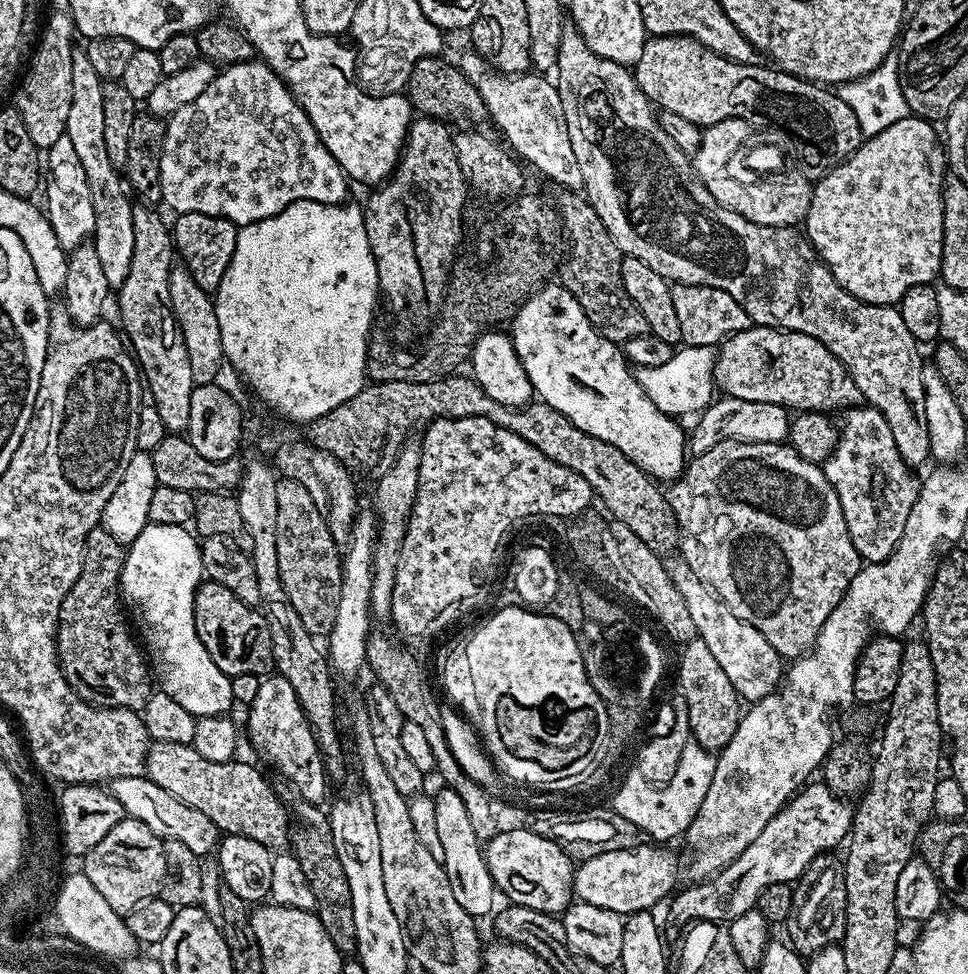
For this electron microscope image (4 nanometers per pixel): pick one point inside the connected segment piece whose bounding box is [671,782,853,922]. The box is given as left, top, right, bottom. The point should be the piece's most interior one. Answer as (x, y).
(814, 820)

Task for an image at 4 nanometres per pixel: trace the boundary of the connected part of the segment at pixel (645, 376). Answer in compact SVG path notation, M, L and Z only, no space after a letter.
M684 346L673 351L670 362L665 362L663 366L636 368L634 375L636 381L642 386L646 398L650 398L650 402L654 402L654 406L658 406L658 410L662 410L673 418L685 418L684 416L692 415L695 417L703 412L714 399L713 363L712 348Z

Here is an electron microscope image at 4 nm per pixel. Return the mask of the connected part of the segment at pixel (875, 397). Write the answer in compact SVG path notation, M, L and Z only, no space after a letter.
M571 22L565 23L558 42L554 83L558 90L558 98L562 102L562 114L566 118L566 130L570 134L570 146L574 146L574 158L578 158L578 170L582 170L583 195L588 204L594 206L598 218L602 218L602 226L606 226L610 238L614 238L620 253L646 262L646 266L650 266L650 270L662 274L662 278L666 278L669 282L714 286L718 290L726 290L726 294L730 294L730 298L734 298L734 302L738 302L738 306L742 306L742 310L746 310L753 325L765 328L783 328L786 332L801 332L810 334L810 338L818 338L818 342L822 342L822 346L826 346L826 350L830 350L830 354L834 354L834 358L838 358L846 366L846 370L858 386L861 397L871 407L878 409L882 418L886 418L886 426L890 426L890 434L894 434L894 446L898 446L898 454L902 454L904 461L910 466L929 462L931 457L930 439L926 428L925 395L922 388L922 370L925 361L920 360L921 345L916 343L910 330L906 330L906 322L902 322L899 307L886 304L867 304L854 298L854 294L847 292L837 282L834 274L824 265L807 235L799 227L762 226L758 222L750 222L746 218L742 218L742 214L734 214L734 210L726 210L726 206L717 202L714 194L710 194L710 190L706 190L706 186L702 186L702 182L696 179L689 153L678 150L678 146L674 146L674 141L666 135L666 130L662 130L657 109L652 101L646 98L646 94L642 94L635 75L625 65L594 54L594 50L590 50L590 46L586 46L582 34Z

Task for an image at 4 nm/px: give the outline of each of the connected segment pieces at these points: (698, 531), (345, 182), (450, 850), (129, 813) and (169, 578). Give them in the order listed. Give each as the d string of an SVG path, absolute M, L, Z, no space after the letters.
M727 440L718 442L718 446L710 446L710 450L693 455L687 461L680 478L671 481L666 495L668 505L672 507L672 513L676 515L676 525L680 528L678 552L689 564L690 570L704 584L708 585L715 592L717 598L724 602L739 619L745 620L750 626L760 631L781 657L803 657L811 649L826 618L829 618L830 612L838 606L839 600L846 594L851 580L858 574L862 565L858 550L854 550L854 542L850 542L850 534L846 530L842 504L838 502L838 494L834 490L834 486L830 486L823 467L802 458L784 442L767 444L766 442Z
M259 58L244 60L241 64L229 64L223 70L217 71L210 86L206 86L206 90L202 90L202 94L198 94L198 98L194 98L194 102L182 106L182 110L167 117L162 158L160 159L159 199L165 200L173 208L173 213L197 212L198 214L221 216L232 224L243 226L258 222L262 218L277 216L283 208L299 200L313 200L319 204L343 204L349 199L348 187L350 187L348 177L344 175L342 166L338 166L334 154L330 154L330 150L326 150L326 146L322 146L322 138L318 138L318 130L314 130L306 110L302 110L302 106L296 101L292 91L284 85L282 78L278 74L274 74L271 66Z
M441 787L440 793L432 796L434 802L434 827L438 830L438 839L442 841L442 863L446 870L446 879L450 881L450 890L458 906L474 918L481 918L493 911L492 903L498 900L498 889L492 880L488 863L484 857L484 848L474 826L470 826L470 814L466 814L466 802L452 788Z
M147 775L111 781L110 794L123 806L125 817L150 826L150 830L154 830L154 834L164 840L182 842L194 850L196 856L204 858L215 853L222 839L220 829L210 822L210 818L206 818L206 814L202 814L202 810L194 810L194 806L186 806L186 802L174 798L174 794L166 794L166 790L148 779Z
M148 523L142 534L127 545L120 591L144 623L143 643L146 648L148 643L151 663L168 668L164 672L162 690L170 694L174 702L186 706L192 716L223 716L234 704L231 679L214 666L194 626L194 598L202 583L204 567L197 537L188 531L185 526Z

